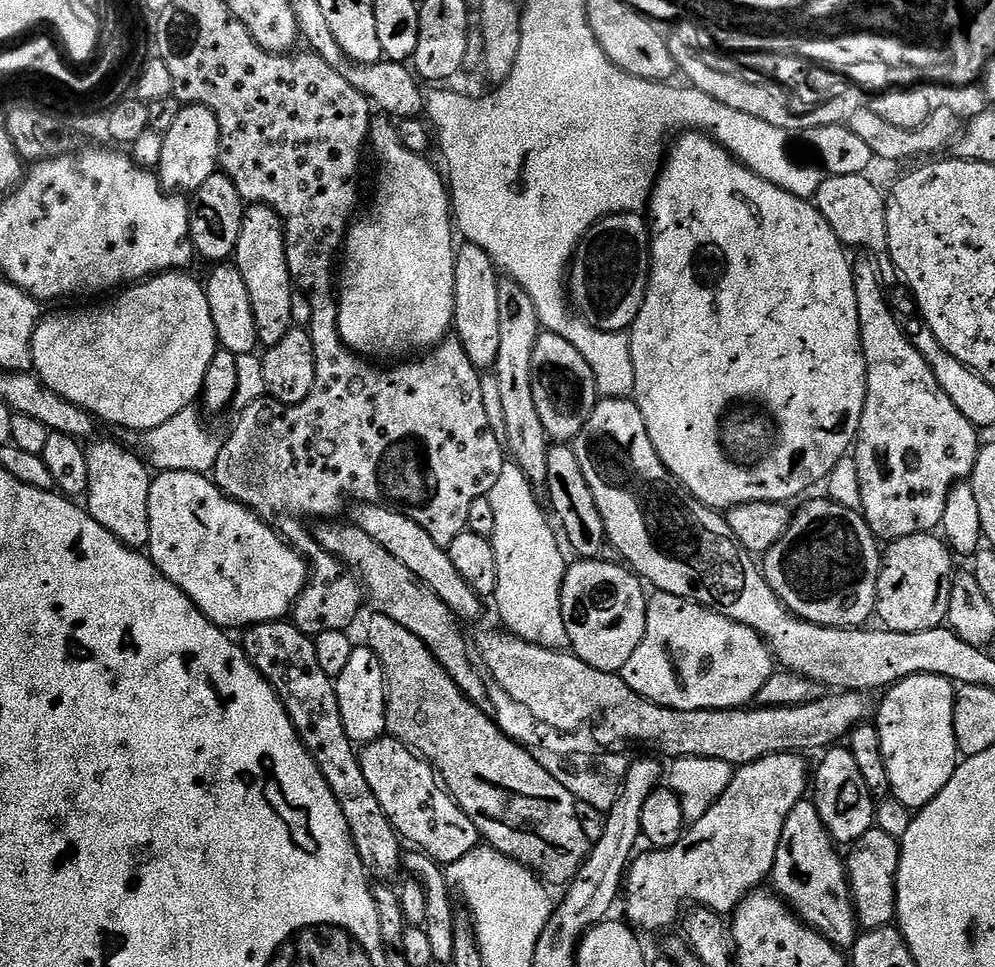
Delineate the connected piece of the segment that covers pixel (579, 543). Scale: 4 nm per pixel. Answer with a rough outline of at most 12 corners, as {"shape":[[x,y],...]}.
{"shape":[[556,442],[546,454],[551,515],[577,557],[606,548],[602,514],[578,466]]}

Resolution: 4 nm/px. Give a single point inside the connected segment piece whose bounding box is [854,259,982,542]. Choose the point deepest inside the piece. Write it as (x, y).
(912, 445)

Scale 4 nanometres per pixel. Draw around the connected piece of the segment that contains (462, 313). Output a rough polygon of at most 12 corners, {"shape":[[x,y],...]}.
{"shape":[[482,246],[454,266],[455,339],[477,370],[498,358],[498,286]]}

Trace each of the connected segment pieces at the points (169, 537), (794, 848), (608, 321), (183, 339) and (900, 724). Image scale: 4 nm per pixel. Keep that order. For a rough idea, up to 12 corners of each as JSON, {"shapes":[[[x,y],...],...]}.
{"shapes":[[[160,472],[147,555],[219,628],[285,619],[310,564],[215,479]],[[815,803],[790,810],[775,895],[841,950],[862,929]],[[602,218],[572,257],[573,309],[631,329],[648,289],[649,221]],[[184,270],[45,315],[32,368],[143,434],[193,407],[218,350]],[[914,674],[874,725],[891,799],[925,808],[958,763],[958,688]]]}

